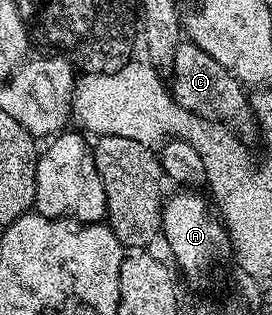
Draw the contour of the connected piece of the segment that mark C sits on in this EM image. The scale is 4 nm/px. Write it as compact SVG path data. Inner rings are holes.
M190 41L181 42L172 58L170 70L170 95L176 100L181 111L193 111L195 115L200 115L204 119L223 121L228 125L244 123L250 119L250 99L247 94L244 96L245 88L229 71L222 69L218 61L214 61L210 53L198 49L198 45Z

